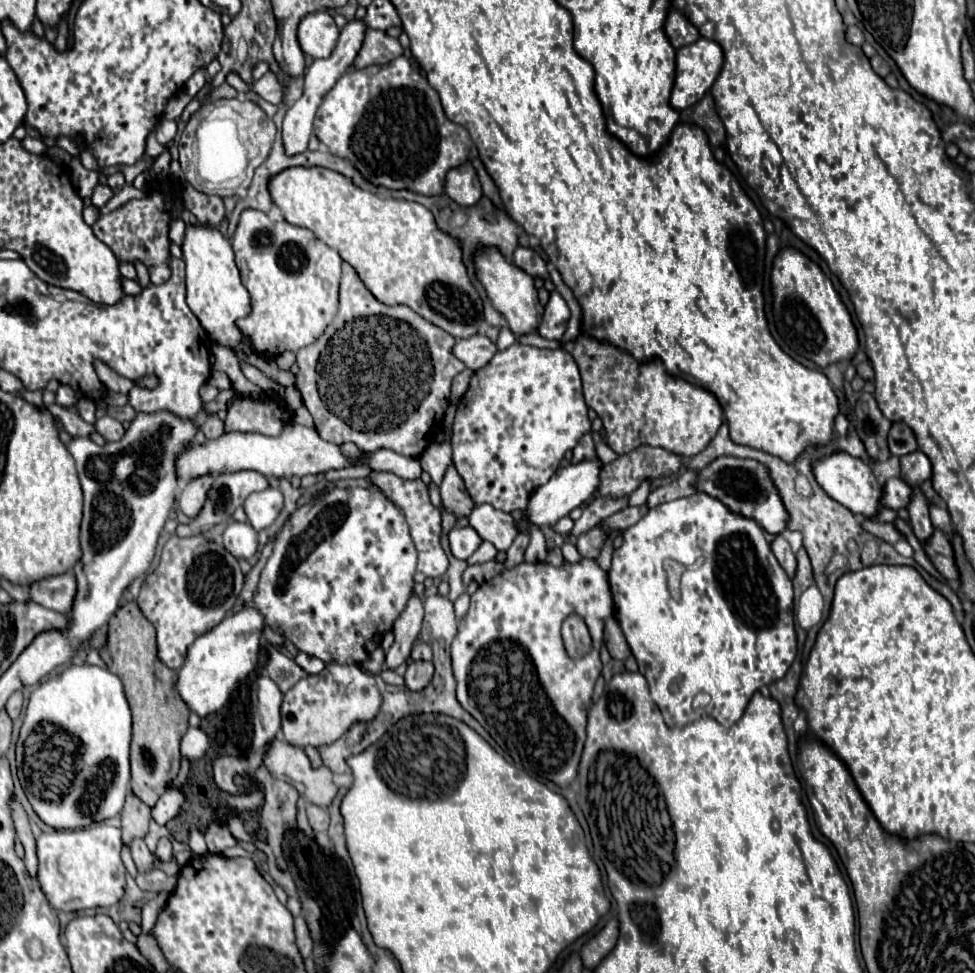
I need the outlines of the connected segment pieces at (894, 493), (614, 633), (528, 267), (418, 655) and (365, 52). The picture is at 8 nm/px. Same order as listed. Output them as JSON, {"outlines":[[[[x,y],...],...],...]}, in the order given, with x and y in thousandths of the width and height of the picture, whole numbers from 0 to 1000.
{"outlines":[[[[914,491],[908,495],[906,499],[906,520],[914,522],[914,524],[924,524],[930,522],[932,516],[936,512],[936,502],[932,497],[928,497],[922,491]]],[[[625,633],[621,637],[621,664],[631,678],[641,678],[647,674],[647,668],[643,664],[643,658],[641,658],[637,645],[635,645],[635,639],[629,633]]],[[[532,253],[526,261],[526,271],[532,273],[534,277],[538,277],[543,284],[553,284],[553,286],[561,286],[561,273],[555,267],[555,263],[551,263],[545,255],[536,255]]],[[[428,658],[424,662],[424,668],[422,668],[422,676],[424,678],[438,678],[442,680],[444,678],[444,670],[442,670],[442,664],[440,662],[434,662],[432,658]]],[[[378,31],[374,37],[374,43],[372,43],[372,49],[368,51],[368,55],[362,64],[362,70],[374,72],[385,66],[393,68],[393,66],[403,64],[411,55],[413,55],[413,49],[407,39],[399,37],[393,31]]]]}

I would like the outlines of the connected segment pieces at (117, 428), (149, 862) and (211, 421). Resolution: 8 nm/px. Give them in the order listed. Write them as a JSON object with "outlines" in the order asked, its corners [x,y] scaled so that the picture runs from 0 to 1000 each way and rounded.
{"outlines":[[[[110,425],[97,434],[97,442],[99,442],[106,450],[110,450],[112,454],[120,454],[120,452],[124,452],[124,450],[128,448],[126,436],[124,436],[122,432],[118,432],[116,428],[110,428]]],[[[136,863],[134,880],[136,880],[143,896],[155,896],[159,892],[159,880],[153,876],[153,872],[147,863]]],[[[216,425],[216,428],[210,432],[210,436],[206,438],[206,442],[208,442],[208,446],[210,446],[212,452],[216,452],[216,450],[221,450],[221,448],[227,448],[227,446],[231,444],[231,442],[229,442],[229,434],[225,432],[223,425]]]]}

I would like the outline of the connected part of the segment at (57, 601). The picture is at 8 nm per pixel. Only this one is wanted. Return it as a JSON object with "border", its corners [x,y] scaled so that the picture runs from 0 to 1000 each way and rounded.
{"border":[[[69,588],[65,592],[54,592],[42,596],[40,600],[34,600],[30,604],[30,610],[34,619],[50,627],[56,627],[61,631],[71,631],[79,613],[79,596],[75,588]]]}

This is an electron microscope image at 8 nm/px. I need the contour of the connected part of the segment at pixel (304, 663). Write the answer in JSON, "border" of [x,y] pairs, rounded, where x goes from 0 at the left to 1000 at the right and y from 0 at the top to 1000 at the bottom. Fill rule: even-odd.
{"border":[[[307,670],[305,676],[303,676],[303,680],[305,680],[315,693],[327,693],[327,691],[333,687],[333,680],[331,680],[331,678],[327,678],[327,676],[323,676],[323,674],[317,674],[317,672],[313,672],[313,670]]]}

